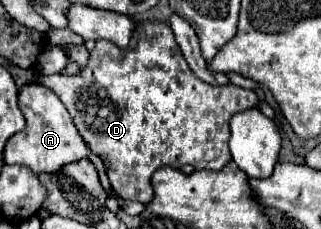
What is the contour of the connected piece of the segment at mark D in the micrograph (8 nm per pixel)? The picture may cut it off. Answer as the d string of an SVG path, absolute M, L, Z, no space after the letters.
M139 21L133 29L131 41L125 49L111 41L97 39L89 53L89 63L81 67L77 75L39 75L39 85L51 89L67 107L79 135L87 149L103 159L107 165L107 177L113 191L121 199L133 199L139 203L151 201L151 175L163 167L193 165L195 169L223 169L231 161L229 153L229 125L231 115L243 109L259 105L259 97L251 89L241 89L233 83L209 85L193 75L189 69L173 31L161 21Z

